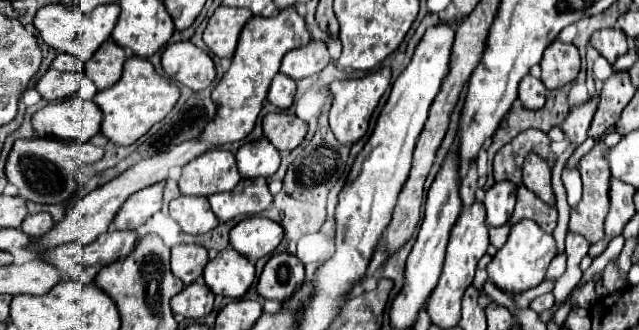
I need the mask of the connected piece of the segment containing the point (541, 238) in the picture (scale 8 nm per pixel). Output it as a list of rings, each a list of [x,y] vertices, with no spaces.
[[[519,220],[517,224],[513,224],[505,246],[499,248],[493,260],[487,264],[489,280],[495,286],[499,286],[503,292],[525,292],[545,280],[547,266],[555,254],[557,254],[557,246],[551,234],[537,228],[533,220]]]

